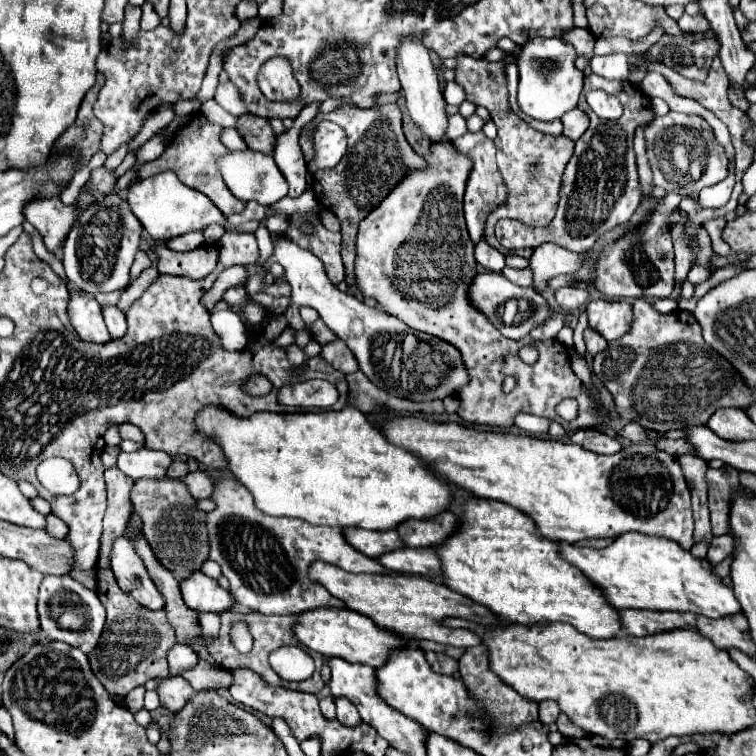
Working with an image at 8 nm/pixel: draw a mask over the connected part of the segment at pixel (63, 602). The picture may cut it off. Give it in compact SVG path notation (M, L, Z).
M46 575L44 583L40 585L40 595L38 595L38 615L40 615L40 625L42 631L48 639L52 641L62 641L72 647L82 649L84 653L90 653L104 629L104 619L106 611L98 599L98 595L78 581L74 581L70 575L56 577L56 575Z

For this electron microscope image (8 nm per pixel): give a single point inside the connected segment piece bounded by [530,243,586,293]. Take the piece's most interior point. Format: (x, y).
(547, 261)

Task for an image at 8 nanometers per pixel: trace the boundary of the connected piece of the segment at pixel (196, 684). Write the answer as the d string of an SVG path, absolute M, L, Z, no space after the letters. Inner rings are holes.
M199 660L198 664L191 670L181 673L196 691L198 689L214 689L214 691L226 691L228 683L232 683L232 675L226 669L212 667L205 660Z

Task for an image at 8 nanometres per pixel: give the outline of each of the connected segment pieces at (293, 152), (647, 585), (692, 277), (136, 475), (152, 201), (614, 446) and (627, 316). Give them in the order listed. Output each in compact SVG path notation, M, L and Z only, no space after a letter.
M318 105L304 107L294 120L292 128L288 129L286 133L278 135L278 139L276 139L274 161L290 185L290 191L288 191L290 197L298 197L306 191L306 161L300 151L298 133L306 123L314 119L316 113L318 113Z
M628 533L612 541L604 549L574 547L560 543L564 559L576 565L584 575L596 583L606 599L616 609L648 609L648 611L690 611L708 619L722 619L740 613L732 587L724 585L708 559L696 559L690 551L682 549L676 541L664 537L648 537Z
M696 265L696 267L692 267L690 273L688 273L688 281L690 281L692 285L700 285L700 283L704 283L706 279L710 279L710 275L712 275L712 269L710 269L710 267Z
M142 447L134 453L120 453L118 457L118 469L132 477L134 481L150 477L150 479L164 479L166 471L172 463L172 457L168 457L164 451L152 451Z
M164 171L160 175L154 175L152 179L134 181L130 185L128 205L142 227L150 233L150 237L160 243L190 231L204 231L210 223L224 223L224 215L220 213L220 209L212 205L210 199L200 191L184 187L184 183L180 183L180 179L172 171Z
M580 429L580 431L574 431L572 437L570 437L572 443L588 449L588 451L594 451L594 453L604 453L604 455L612 455L612 453L618 453L622 449L622 443L612 439L612 437L606 437L602 435L600 431L596 429Z
M590 301L588 307L590 327L596 329L606 341L620 339L632 327L632 305L628 301Z

